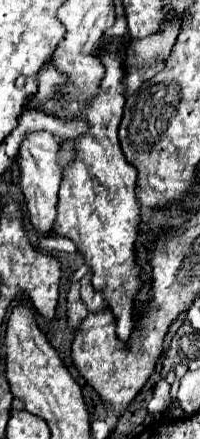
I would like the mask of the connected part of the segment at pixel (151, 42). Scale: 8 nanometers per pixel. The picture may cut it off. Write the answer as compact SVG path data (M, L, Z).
M169 19L169 23L163 23L163 29L159 33L131 43L125 55L127 95L135 93L143 81L151 79L151 75L159 73L165 67L179 32L180 23Z

